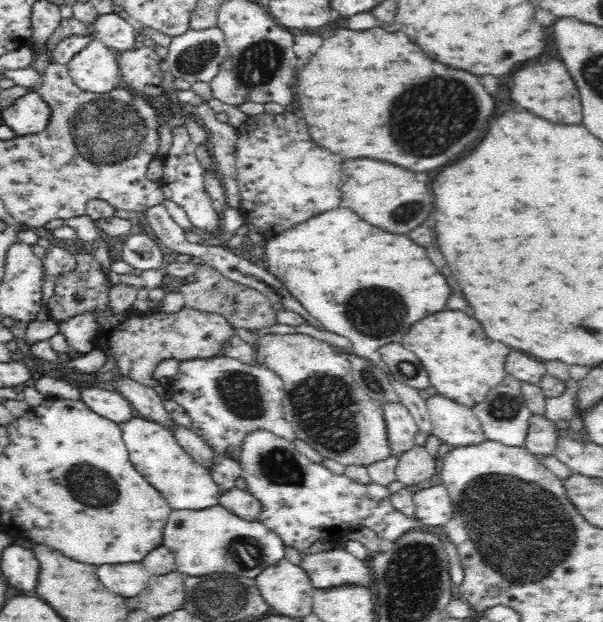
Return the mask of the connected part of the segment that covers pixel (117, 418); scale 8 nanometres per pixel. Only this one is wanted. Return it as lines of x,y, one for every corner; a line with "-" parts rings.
90,387
82,389
81,401
86,403
92,411
118,424
130,422
138,416
131,402
124,395
107,389

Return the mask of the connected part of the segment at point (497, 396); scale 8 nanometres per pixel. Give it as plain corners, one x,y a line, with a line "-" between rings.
506,375
502,382
488,393
488,396
471,408
474,416
480,421
481,427
490,441
496,441
506,446
520,447
527,433
530,411
526,408
521,393
521,382

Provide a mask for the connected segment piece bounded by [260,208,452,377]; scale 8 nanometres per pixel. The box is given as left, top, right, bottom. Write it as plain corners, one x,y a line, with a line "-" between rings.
336,208
328,214
308,220
308,224
300,224
296,232
288,232
288,236
270,238
266,243
260,261
262,266
280,278
304,304
304,308
312,316
318,316
328,330
346,338
350,342
350,354
370,360
390,377
393,374
378,350
389,343
400,343
414,322
446,310
452,292
448,280
428,260
424,246
418,246
406,234
394,234
384,232
380,228
372,228
368,222
360,220
350,210

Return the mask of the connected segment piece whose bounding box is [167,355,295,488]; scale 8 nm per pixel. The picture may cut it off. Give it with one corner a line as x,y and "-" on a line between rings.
221,355
181,362
178,373
167,383
171,399
183,405
192,417
191,431
201,436
216,452
218,468
214,470
214,480
222,488
234,488
234,480
240,474
236,460
226,456
226,452
229,452
227,449
240,446
249,430
268,429
294,440
294,428
284,422
284,411
280,404
285,395
285,385
272,369

